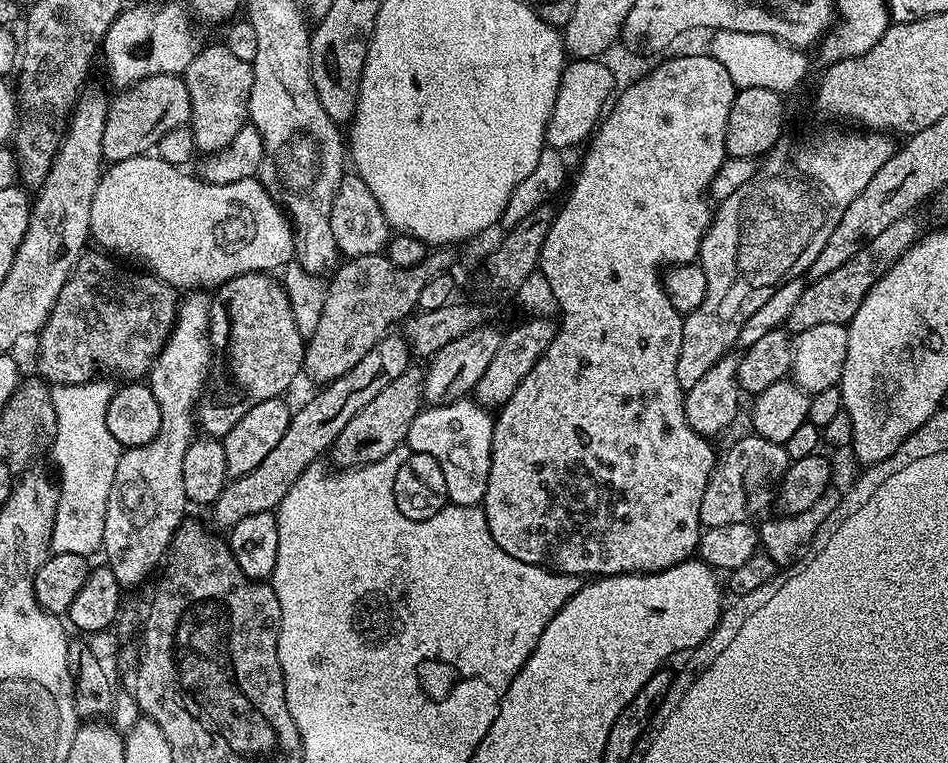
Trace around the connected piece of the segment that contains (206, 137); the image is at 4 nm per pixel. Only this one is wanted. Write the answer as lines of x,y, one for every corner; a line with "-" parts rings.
223,42
209,43
190,62
183,78
190,90
190,127
201,153
221,152
249,123
248,103
252,89
252,65
242,62

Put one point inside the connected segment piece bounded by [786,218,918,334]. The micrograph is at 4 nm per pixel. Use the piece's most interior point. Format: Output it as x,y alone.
836,298

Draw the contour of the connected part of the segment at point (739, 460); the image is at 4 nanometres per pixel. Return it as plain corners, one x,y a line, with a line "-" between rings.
747,434
741,440
736,440
728,448
728,453
719,457
718,463
712,469
712,476
706,486
706,494
702,494
702,510
700,511
700,523
704,528
717,528
718,526
730,526
734,522
749,523
764,507
773,503
779,489
781,480
784,479
790,463
784,445
775,444
766,438
755,434

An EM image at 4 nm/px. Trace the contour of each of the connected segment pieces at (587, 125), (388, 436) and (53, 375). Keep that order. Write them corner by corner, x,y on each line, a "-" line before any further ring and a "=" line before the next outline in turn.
600,58
594,60
573,59
571,62
565,63
554,102
554,110
550,114
548,124
544,127
545,145
557,150
572,148
575,144
580,143
583,145
595,133
605,115
606,105
613,92
611,72
603,65
=
410,366
398,374
390,386
384,387
378,398
366,402
366,406
362,406
362,410
358,410
358,414
354,414
346,426
342,426
342,434
338,434
330,449
331,463
337,469
347,470
378,462
378,458
386,458
394,446
407,441
410,422
414,422
414,418
421,412
423,400
424,372
416,369
416,366
=
85,251
74,266
58,302
50,310
48,320
38,333
40,340
40,369
43,379
58,384
84,384
97,379
101,374
109,377
144,378
152,371
152,363
158,358
164,343
176,325
178,311
177,289
144,270
131,272
123,268
111,255
103,251

